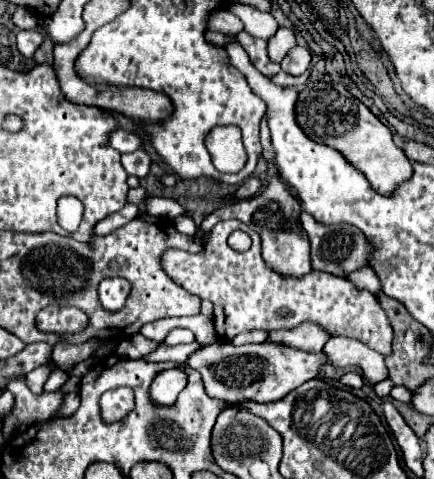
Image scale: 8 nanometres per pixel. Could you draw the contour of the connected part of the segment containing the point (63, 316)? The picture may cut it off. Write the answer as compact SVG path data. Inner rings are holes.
M50 306L38 312L36 328L42 332L54 332L64 338L64 334L82 332L88 326L88 316L74 306Z

